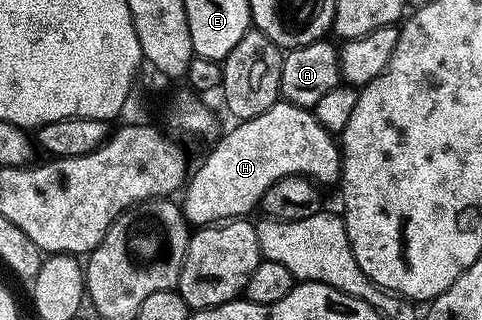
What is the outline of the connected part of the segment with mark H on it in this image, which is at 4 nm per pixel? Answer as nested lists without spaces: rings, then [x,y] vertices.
[[[278,100],[263,115],[233,126],[208,152],[207,159],[196,170],[194,167],[182,191],[181,211],[192,227],[242,219],[262,203],[263,193],[283,178],[306,176],[316,184],[340,181],[340,147],[327,130],[316,124],[308,107]]]

